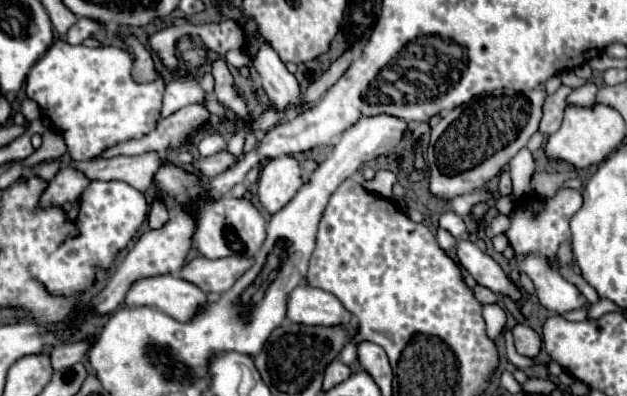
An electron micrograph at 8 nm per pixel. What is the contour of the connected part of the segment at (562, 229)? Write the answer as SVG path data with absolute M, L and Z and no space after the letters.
M560 188L554 198L544 200L544 210L542 210L542 214L536 220L530 218L530 212L526 208L516 208L510 214L512 226L506 232L506 236L508 236L510 244L514 246L516 254L524 254L526 256L526 260L518 268L522 272L526 272L530 276L530 280L534 282L538 298L540 298L540 304L544 308L556 312L556 314L564 314L564 312L570 312L570 310L580 310L580 308L584 308L588 304L588 300L578 292L578 288L572 286L570 282L566 282L548 264L548 258L556 254L560 242L570 240L570 220L580 210L580 206L582 206L582 194L578 190L564 190L564 188Z

